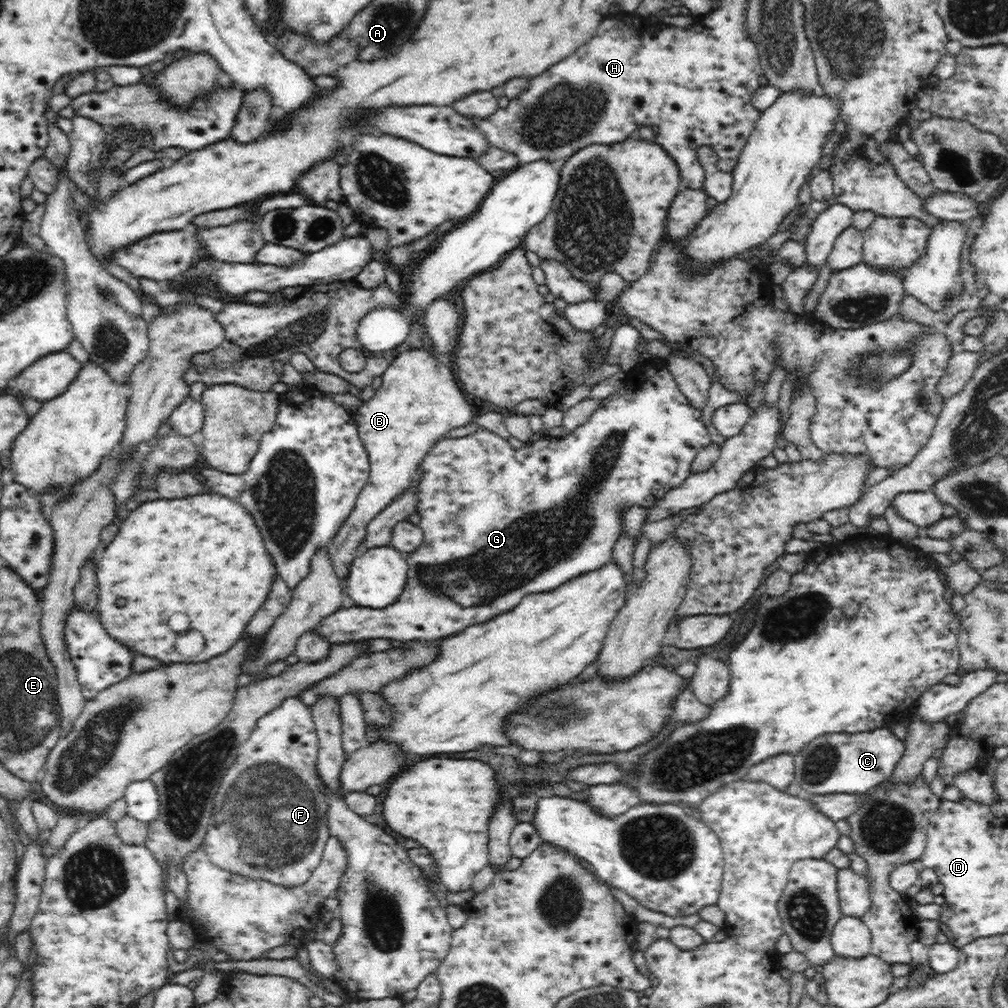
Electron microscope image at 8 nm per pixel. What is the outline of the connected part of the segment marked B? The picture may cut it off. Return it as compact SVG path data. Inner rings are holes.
M426 348L399 353L383 374L384 386L354 414L358 437L369 453L369 478L354 510L326 545L334 573L345 581L349 566L367 537L367 526L419 478L419 464L446 432L474 422L472 406L454 380L452 370Z

